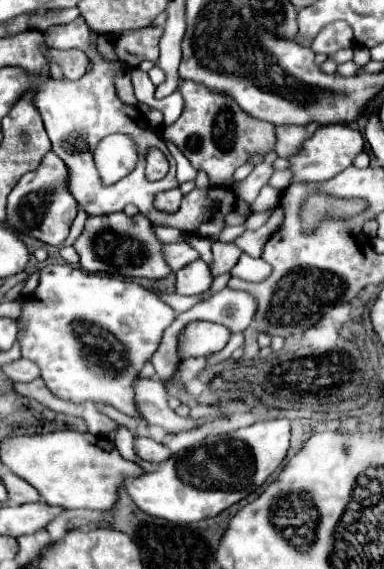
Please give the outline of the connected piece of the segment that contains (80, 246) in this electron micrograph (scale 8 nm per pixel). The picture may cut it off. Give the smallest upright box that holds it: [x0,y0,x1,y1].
[74,212,172,280]

